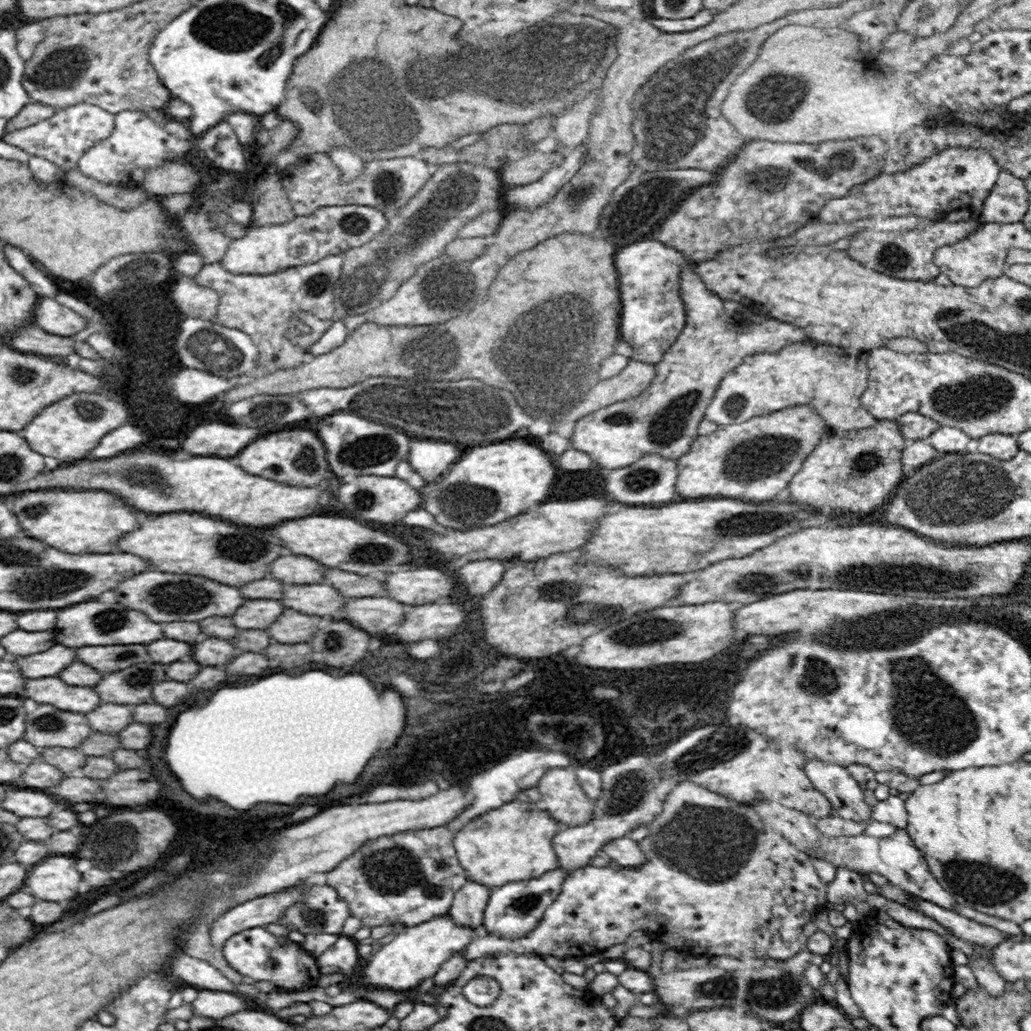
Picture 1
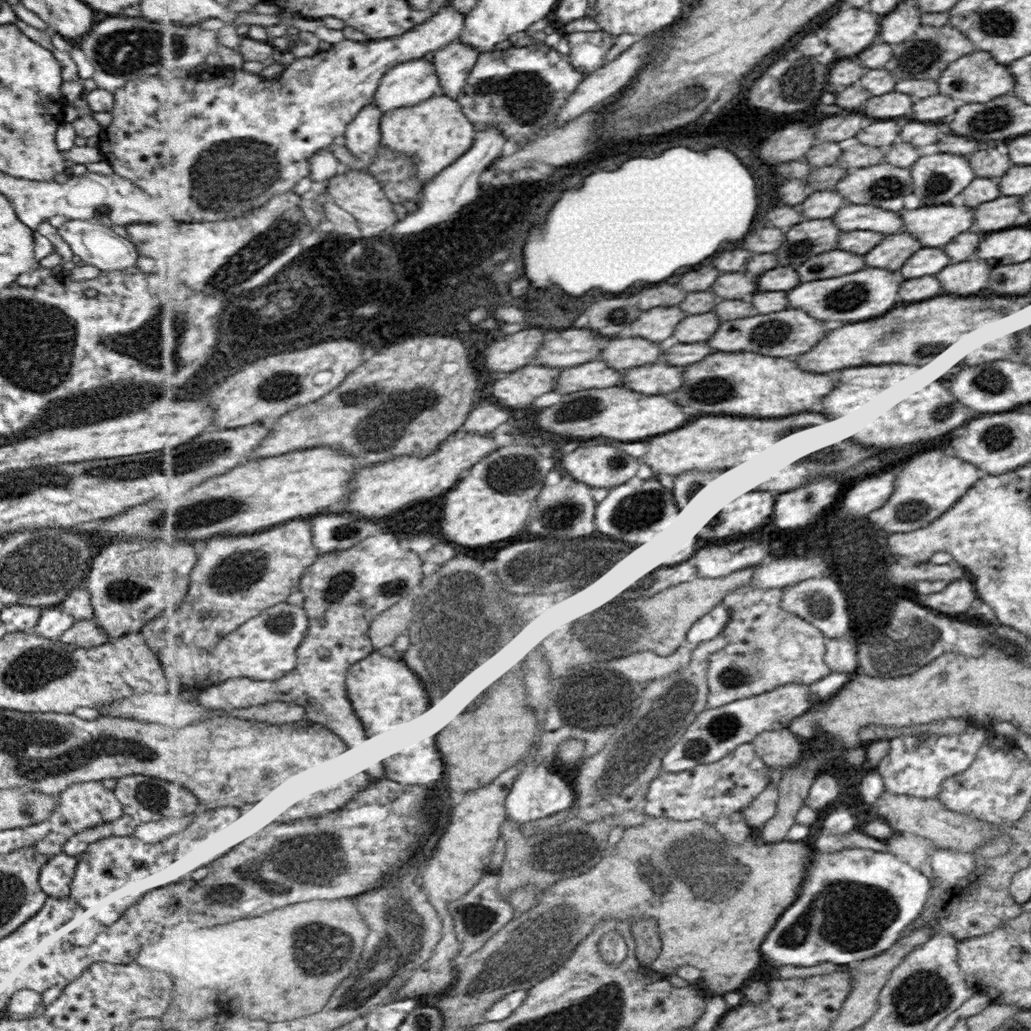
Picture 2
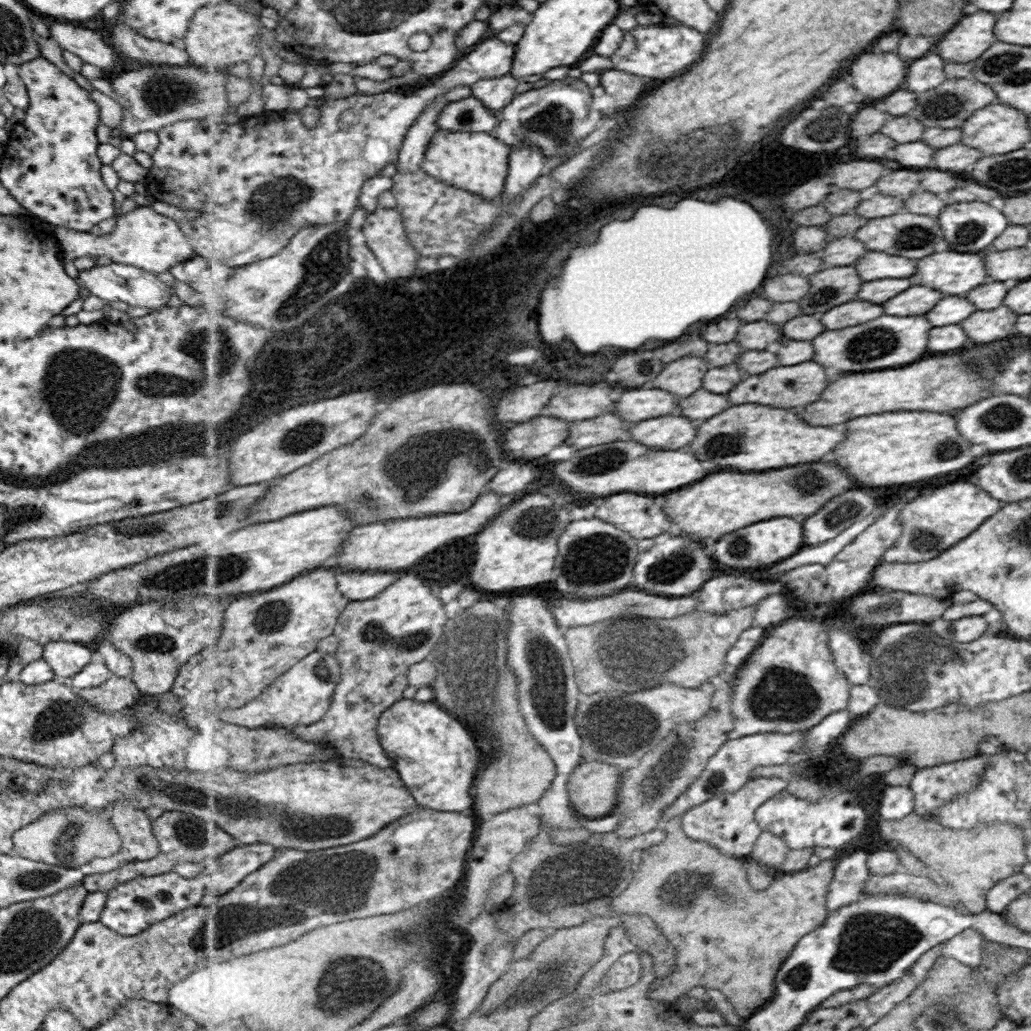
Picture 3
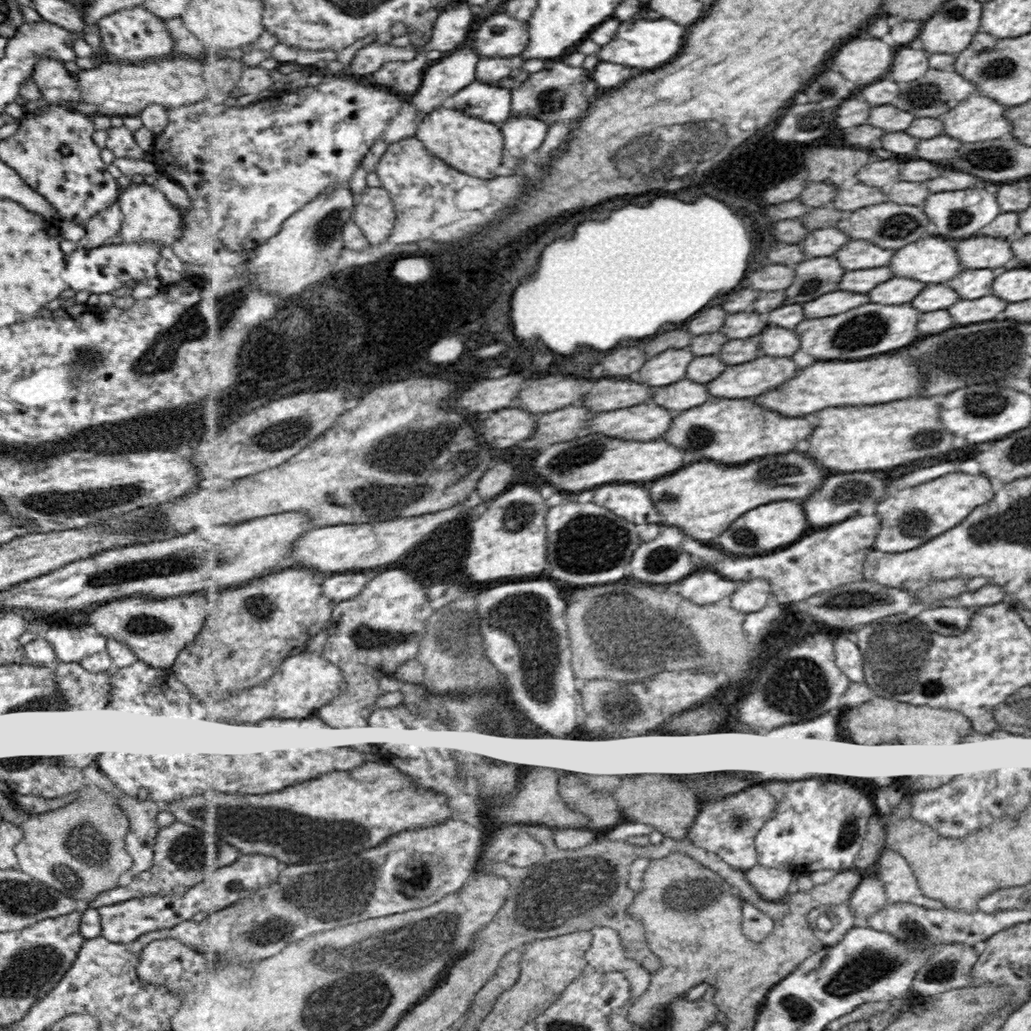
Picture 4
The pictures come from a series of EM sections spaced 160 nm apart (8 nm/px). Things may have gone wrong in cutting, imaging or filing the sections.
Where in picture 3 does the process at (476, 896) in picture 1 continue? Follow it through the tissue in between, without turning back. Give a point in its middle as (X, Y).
(497, 93)

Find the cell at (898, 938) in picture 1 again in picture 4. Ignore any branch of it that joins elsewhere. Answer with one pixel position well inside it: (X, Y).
(77, 185)

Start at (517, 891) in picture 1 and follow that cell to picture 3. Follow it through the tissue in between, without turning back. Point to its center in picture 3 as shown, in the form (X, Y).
(469, 115)

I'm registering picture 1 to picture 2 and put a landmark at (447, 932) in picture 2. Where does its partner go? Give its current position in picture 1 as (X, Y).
(639, 91)

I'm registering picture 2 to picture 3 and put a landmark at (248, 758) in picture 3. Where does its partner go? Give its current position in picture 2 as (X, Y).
(211, 715)

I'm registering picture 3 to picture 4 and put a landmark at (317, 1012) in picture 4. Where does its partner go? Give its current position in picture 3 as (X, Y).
(317, 1002)

